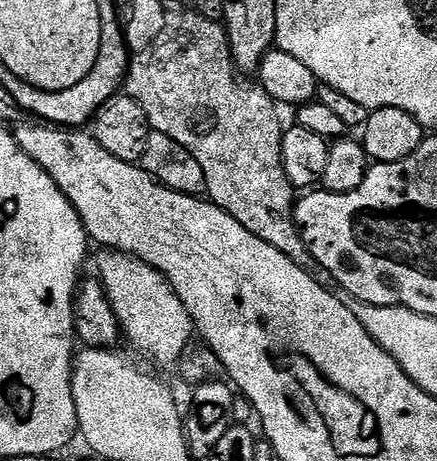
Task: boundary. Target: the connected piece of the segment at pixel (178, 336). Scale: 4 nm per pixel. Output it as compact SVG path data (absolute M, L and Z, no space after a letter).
M107 252L104 255L97 274L107 292L107 299L113 304L113 312L119 318L126 341L128 338L137 349L144 350L159 362L178 363L186 346L193 341L196 329L167 277L131 254Z

